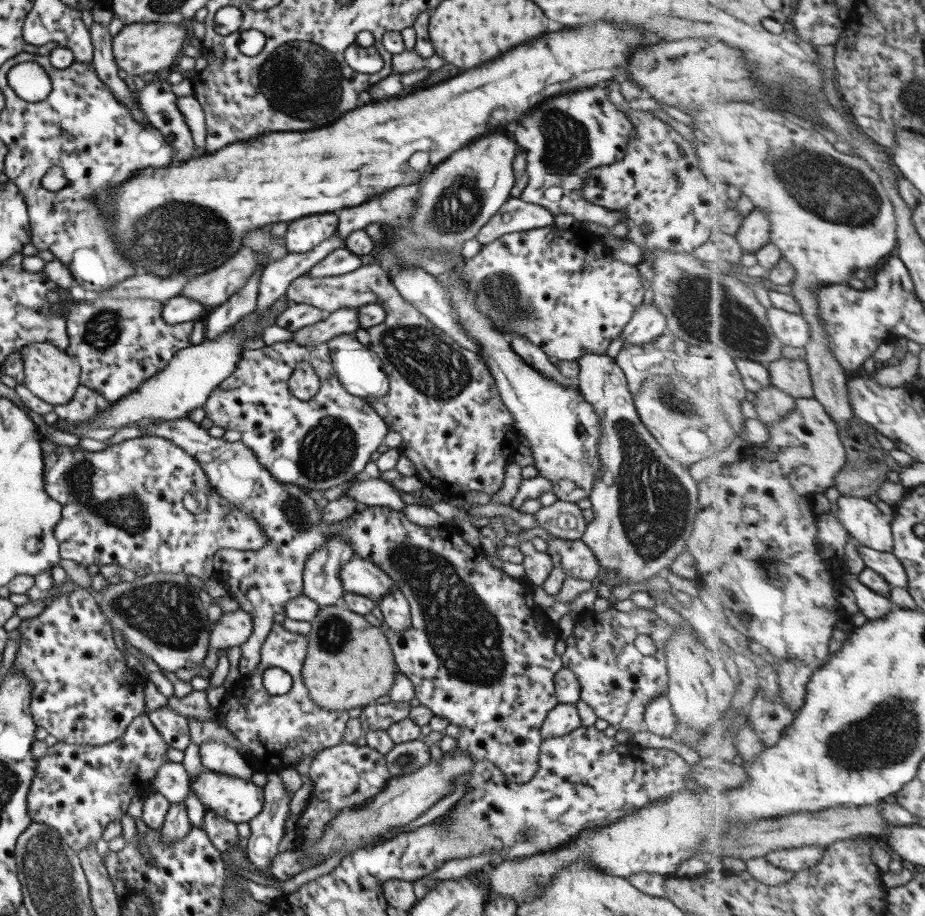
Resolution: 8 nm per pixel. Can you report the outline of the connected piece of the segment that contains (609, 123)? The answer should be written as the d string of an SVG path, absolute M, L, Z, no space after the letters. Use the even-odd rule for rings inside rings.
M594 86L577 91L576 94L562 94L546 104L538 106L528 118L522 118L520 128L512 128L518 152L526 157L526 172L528 172L528 184L520 194L520 200L529 204L536 204L546 208L553 216L569 214L579 222L580 225L598 223L602 226L611 227L616 224L626 223L627 219L621 212L612 212L600 206L588 203L582 196L582 185L586 184L586 177L590 175L589 170L596 166L604 166L622 160L627 150L627 145L632 138L633 126L624 112L618 110L609 100L609 90L605 86ZM548 188L562 188L560 200L549 200L546 198Z

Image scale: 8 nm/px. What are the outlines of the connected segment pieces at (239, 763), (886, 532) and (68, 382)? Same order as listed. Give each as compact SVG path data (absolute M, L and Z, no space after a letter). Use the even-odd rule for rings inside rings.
M207 741L199 746L203 767L216 773L249 779L253 774L250 761L224 742Z
M840 496L839 518L860 544L880 552L895 550L892 516L884 514L868 497Z
M32 342L24 346L20 352L25 374L23 385L34 396L54 407L68 404L74 398L76 388L80 385L81 366L67 356L64 350L51 346L48 342Z

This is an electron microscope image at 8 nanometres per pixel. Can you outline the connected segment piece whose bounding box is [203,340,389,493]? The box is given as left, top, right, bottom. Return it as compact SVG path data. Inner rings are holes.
M294 340L245 351L230 376L210 393L203 406L204 412L214 426L240 432L242 443L256 453L260 464L266 467L278 482L298 485L315 493L352 480L363 475L364 467L372 458L372 452L378 450L389 430L383 418L380 418L366 399L350 394L344 388L335 374L331 356L327 342L302 347ZM298 362L311 364L321 382L318 393L307 401L295 400L289 391L289 378Z

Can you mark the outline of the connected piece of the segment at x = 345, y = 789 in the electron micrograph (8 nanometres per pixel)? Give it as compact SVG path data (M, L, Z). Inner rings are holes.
M344 742L322 749L310 764L309 777L313 782L313 790L306 808L298 816L294 848L290 852L278 853L270 864L268 874L278 881L290 880L292 876L310 868L306 852L310 852L324 839L328 824L342 810L356 809L363 806L364 802L370 802L386 788L393 776L388 770L384 754L368 745Z

